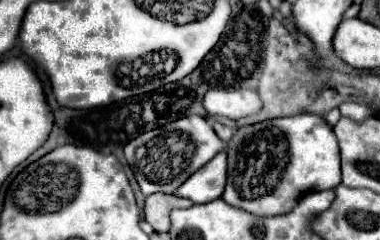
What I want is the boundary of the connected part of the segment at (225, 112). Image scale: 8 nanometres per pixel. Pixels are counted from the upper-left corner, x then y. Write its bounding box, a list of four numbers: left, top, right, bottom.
[202,90,262,120]

